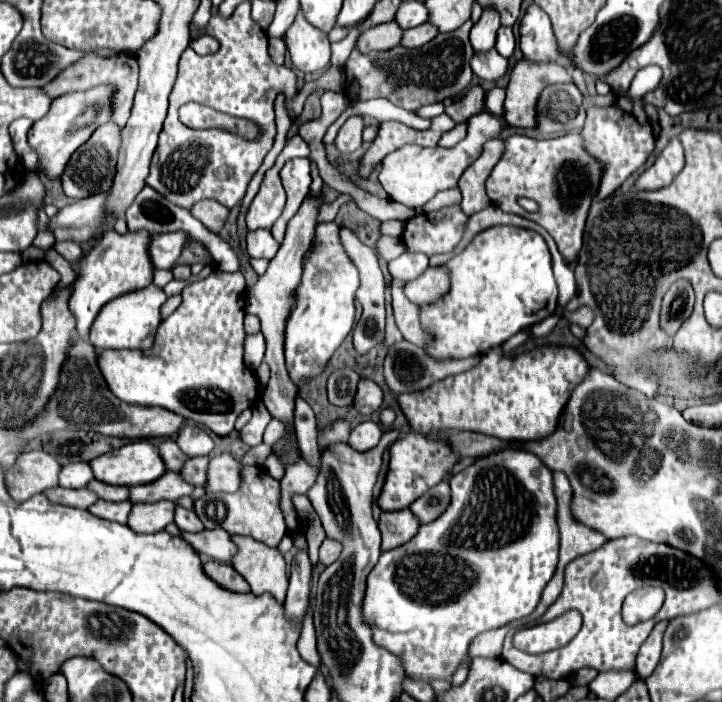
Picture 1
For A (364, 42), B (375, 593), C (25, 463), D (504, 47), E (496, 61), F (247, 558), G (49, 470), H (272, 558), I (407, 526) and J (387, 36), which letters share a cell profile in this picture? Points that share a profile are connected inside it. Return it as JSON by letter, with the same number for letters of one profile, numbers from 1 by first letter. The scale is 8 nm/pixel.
{"A":1,"B":2,"C":3,"D":4,"E":5,"F":6,"G":3,"H":6,"I":7,"J":1}

